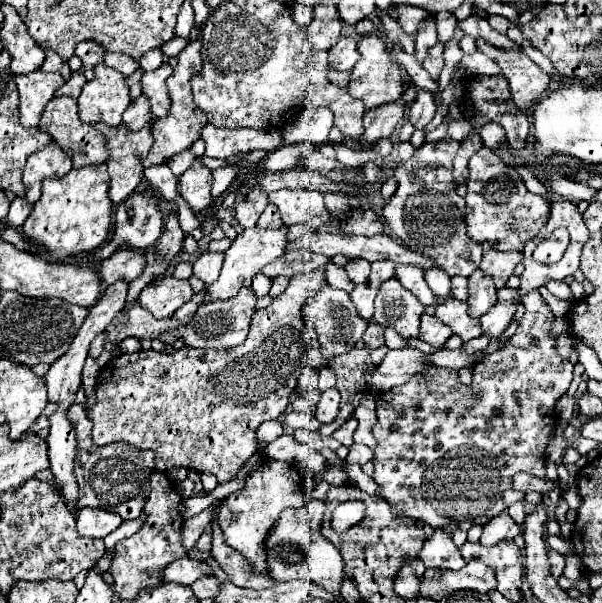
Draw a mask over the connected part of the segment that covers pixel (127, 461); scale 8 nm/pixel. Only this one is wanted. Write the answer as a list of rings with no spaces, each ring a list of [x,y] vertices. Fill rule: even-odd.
[[[72,405],[66,413],[76,429],[76,459],[74,475],[78,481],[78,501],[76,507],[98,507],[110,513],[122,515],[122,519],[138,519],[150,493],[150,473],[154,471],[154,451],[138,449],[130,443],[112,443],[106,447],[96,447],[90,437],[90,423],[86,421],[84,405]]]

